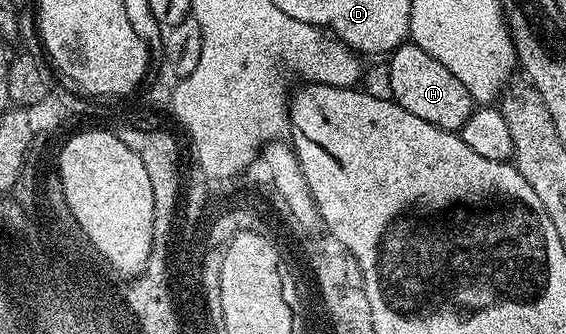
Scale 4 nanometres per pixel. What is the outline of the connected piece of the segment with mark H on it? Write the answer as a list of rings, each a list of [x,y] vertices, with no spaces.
[[[405,42],[391,53],[390,62],[387,61],[388,77],[390,78],[390,90],[392,99],[402,110],[410,110],[417,118],[422,118],[422,122],[430,122],[430,126],[441,128],[447,132],[459,133],[460,128],[470,118],[474,110],[472,95],[438,62],[438,58],[430,58],[426,50],[422,50],[418,45]]]

